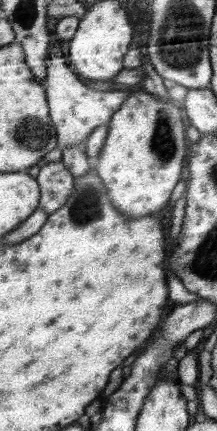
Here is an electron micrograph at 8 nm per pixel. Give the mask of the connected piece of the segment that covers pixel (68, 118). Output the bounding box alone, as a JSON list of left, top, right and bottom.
[43,41,131,150]

